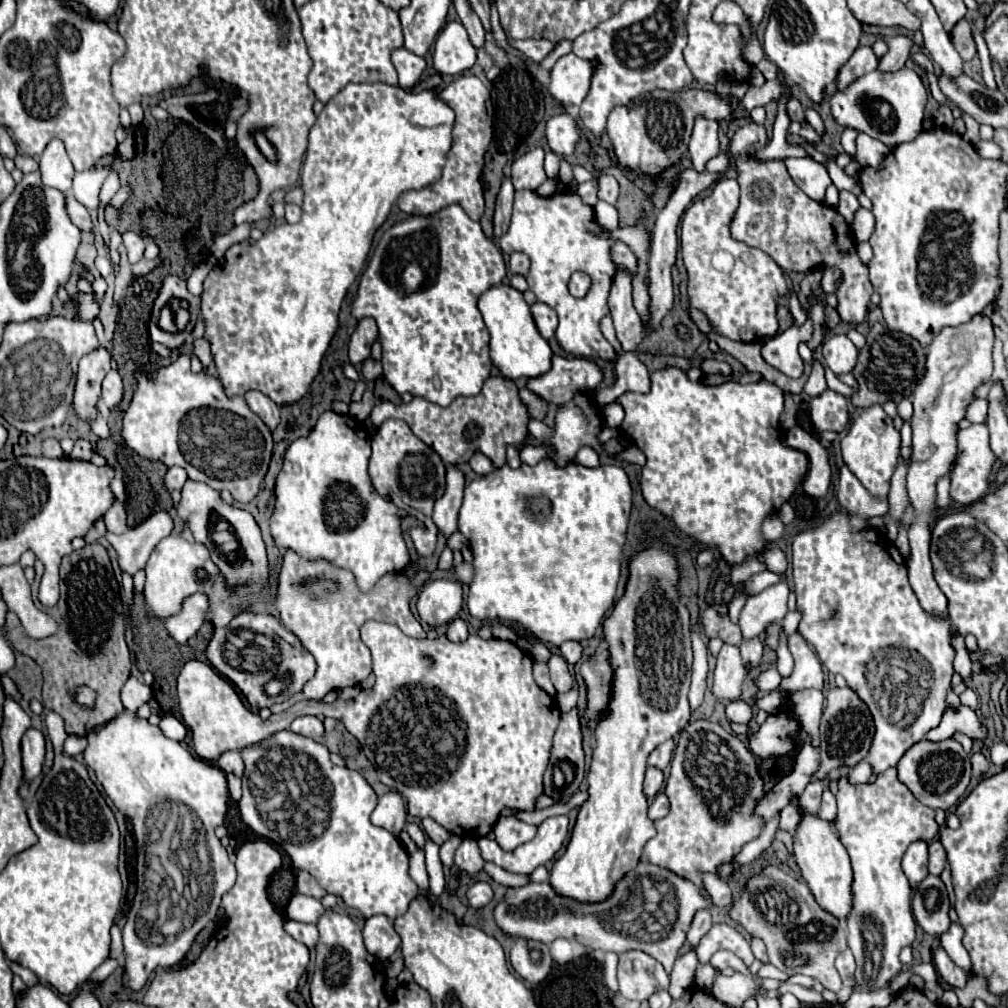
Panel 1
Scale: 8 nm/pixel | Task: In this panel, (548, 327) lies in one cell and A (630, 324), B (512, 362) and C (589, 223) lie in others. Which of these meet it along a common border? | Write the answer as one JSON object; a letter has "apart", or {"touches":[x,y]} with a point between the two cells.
{"A":"apart","B":{"touches":[535,324]},"C":{"touches":[554,310]}}

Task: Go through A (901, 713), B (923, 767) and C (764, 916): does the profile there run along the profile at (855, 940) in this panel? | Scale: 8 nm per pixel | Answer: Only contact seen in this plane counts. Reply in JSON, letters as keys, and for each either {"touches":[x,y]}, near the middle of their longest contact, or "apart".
{"A":{"touches":[886,770]},"B":{"touches":[911,792]},"C":{"touches":[847,934]}}

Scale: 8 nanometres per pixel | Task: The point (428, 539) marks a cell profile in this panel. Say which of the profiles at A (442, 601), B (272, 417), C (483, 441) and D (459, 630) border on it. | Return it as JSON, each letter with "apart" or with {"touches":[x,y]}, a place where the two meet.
{"A":"apart","B":"apart","C":{"touches":[416,436]},"D":"apart"}

